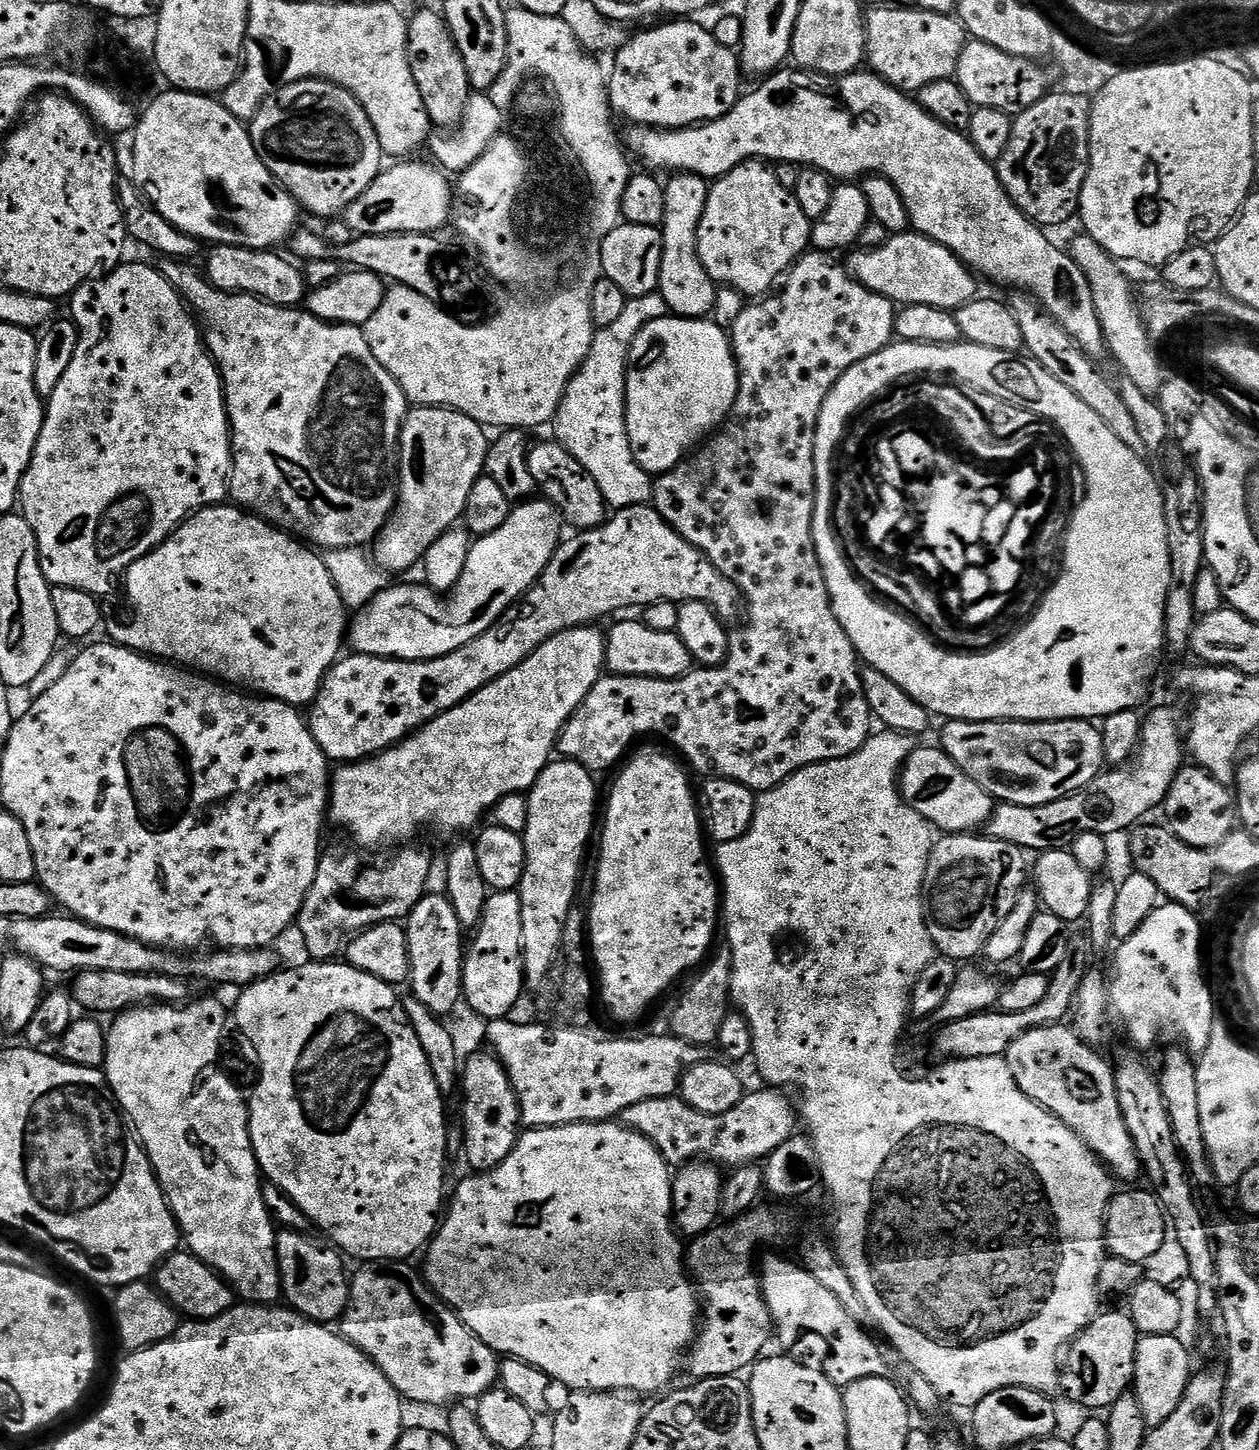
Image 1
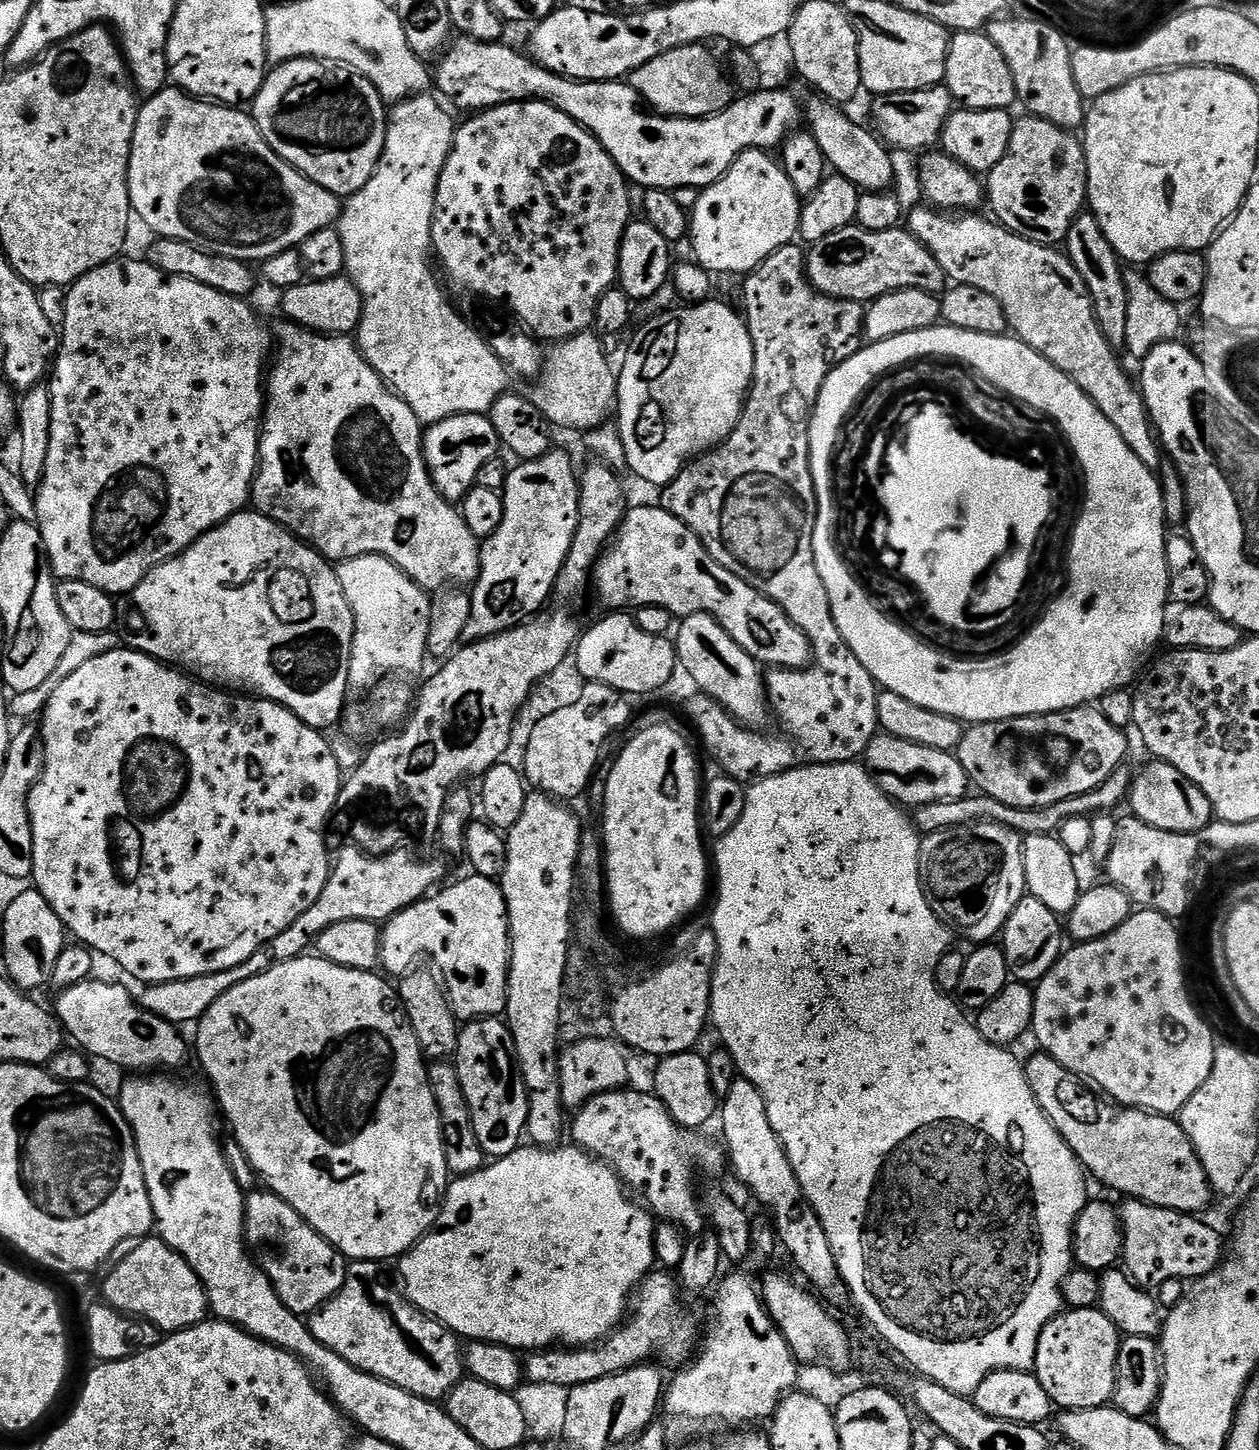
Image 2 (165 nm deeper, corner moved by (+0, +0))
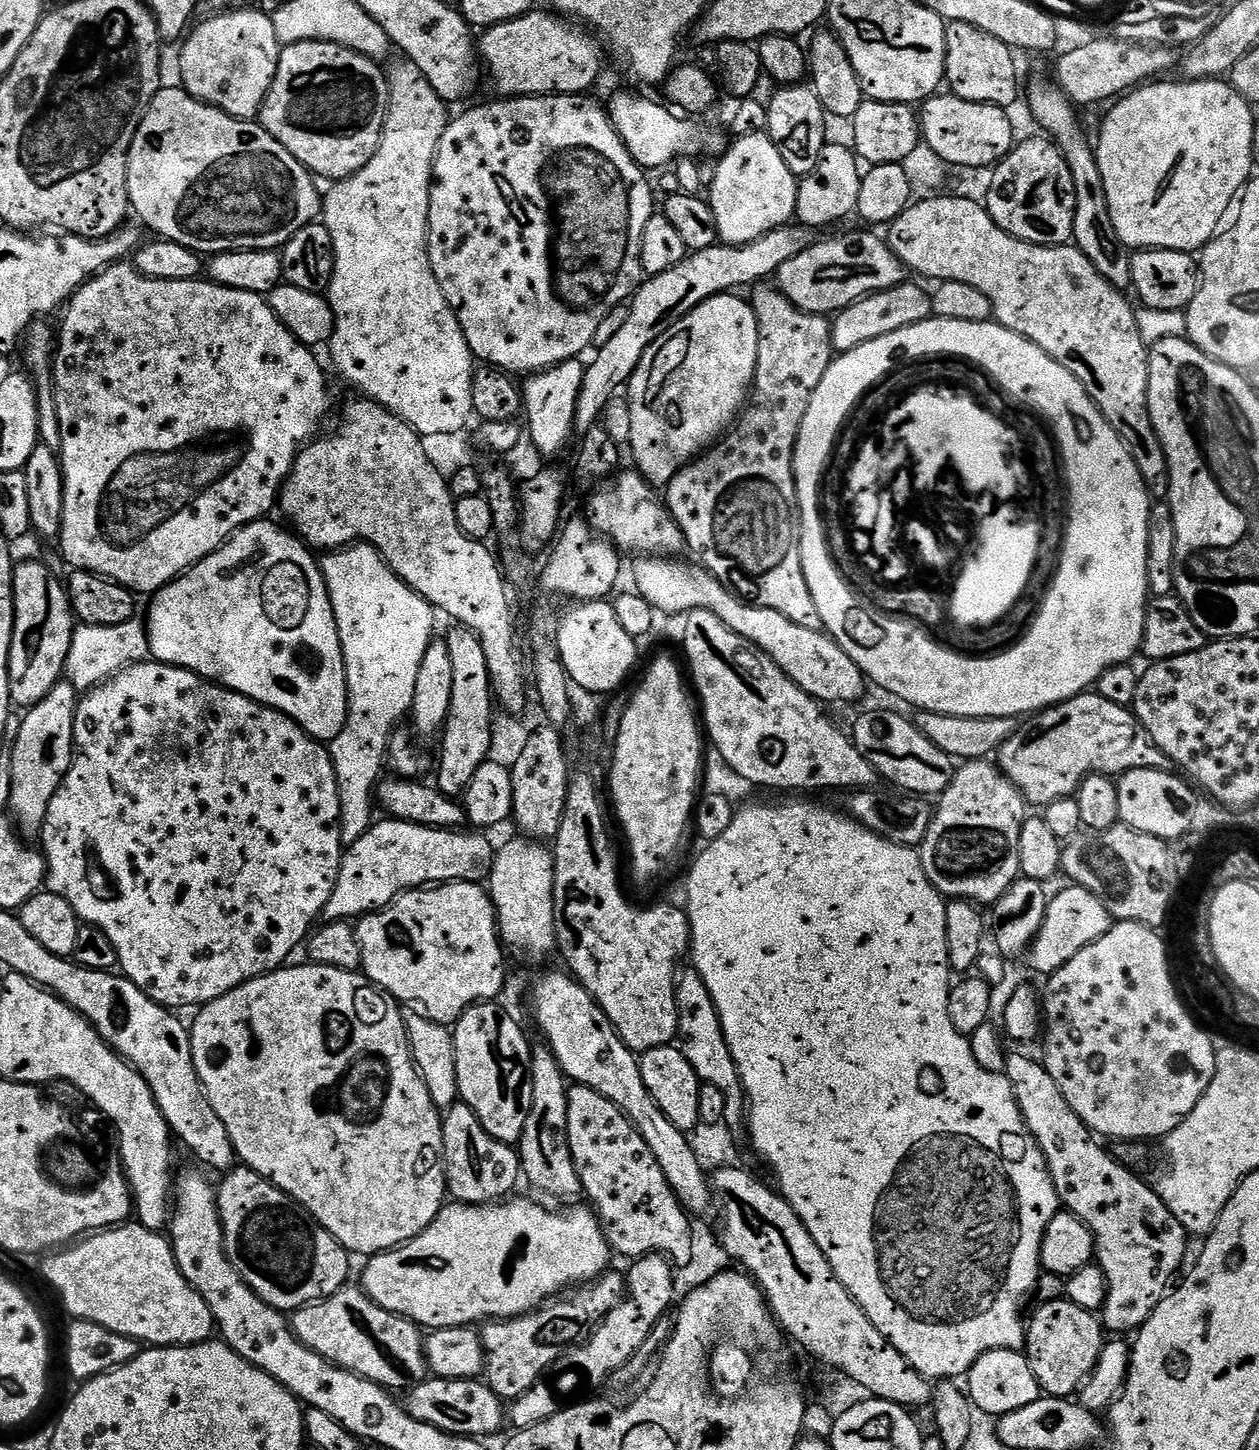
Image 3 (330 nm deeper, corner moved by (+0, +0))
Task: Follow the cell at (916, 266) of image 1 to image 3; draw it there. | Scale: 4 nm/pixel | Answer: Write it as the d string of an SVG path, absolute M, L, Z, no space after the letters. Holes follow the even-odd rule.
M875 231L848 232L845 236L832 236L829 240L817 239L798 258L790 258L777 270L774 280L784 297L796 308L803 312L815 312L817 314L835 314L848 308L854 302L858 302L867 296L873 296L875 292L897 288L906 280L906 269L894 253L887 239L875 236Z

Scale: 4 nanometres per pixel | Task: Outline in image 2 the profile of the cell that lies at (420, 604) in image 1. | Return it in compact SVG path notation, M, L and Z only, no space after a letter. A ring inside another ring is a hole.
M559 446L545 456L526 460L507 473L502 489L504 517L502 526L493 536L483 541L480 550L480 573L471 585L472 613L464 630L465 637L487 638L497 636L508 628L523 624L545 607L548 595L553 595L556 579L572 548L572 539L580 521L580 482L577 469L572 469L572 456Z

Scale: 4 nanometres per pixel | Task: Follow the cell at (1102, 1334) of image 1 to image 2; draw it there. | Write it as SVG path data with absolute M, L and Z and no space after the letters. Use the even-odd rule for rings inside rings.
M1099 1307L1061 1311L1038 1338L1034 1375L1060 1410L1102 1408L1112 1404L1122 1333Z

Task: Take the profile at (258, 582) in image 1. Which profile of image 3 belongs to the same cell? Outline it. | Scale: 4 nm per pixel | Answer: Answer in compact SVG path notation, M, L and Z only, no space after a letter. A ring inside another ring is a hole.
M268 518L256 520L253 524L247 524L245 528L239 528L232 539L227 540L217 552L202 558L202 562L188 569L184 575L171 580L167 586L151 597L152 605L148 608L148 616L146 615L148 650L153 661L173 664L176 668L185 668L198 674L201 680L210 680L222 688L229 688L231 692L257 700L259 704L264 704L267 708L275 708L276 711L284 713L296 725L303 728L312 739L331 742L342 730L348 717L348 683L344 673L344 651L340 641L338 622L332 609L332 599L324 581L324 572L320 568L320 560L312 557L313 549L287 527L286 529L279 528L270 521L271 519Z

